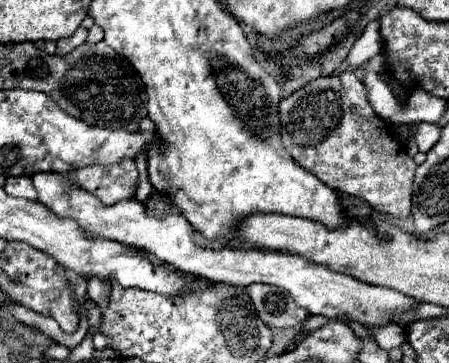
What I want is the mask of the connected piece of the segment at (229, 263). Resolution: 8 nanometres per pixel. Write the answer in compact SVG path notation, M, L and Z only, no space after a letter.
M33 174L33 186L39 194L39 202L43 202L47 208L51 208L57 216L73 218L83 232L89 236L101 236L107 240L119 240L127 246L143 248L149 254L155 254L159 260L167 260L167 264L173 264L175 268L203 276L215 282L235 284L241 288L247 288L249 284L261 282L271 284L277 288L283 288L291 294L295 304L305 308L309 314L323 314L329 318L335 316L349 316L351 320L357 320L361 324L381 326L381 320L387 318L393 320L393 314L397 310L407 310L417 304L417 300L403 296L401 292L395 292L391 288L373 286L359 282L357 278L351 278L341 272L333 272L331 268L323 264L313 264L305 260L303 256L287 256L287 254L261 254L257 250L233 250L229 246L225 248L207 248L195 242L193 238L193 226L187 222L185 216L175 212L165 214L151 214L141 202L137 200L123 200L113 206L103 206L99 198L79 188L75 182L55 176L55 174Z

